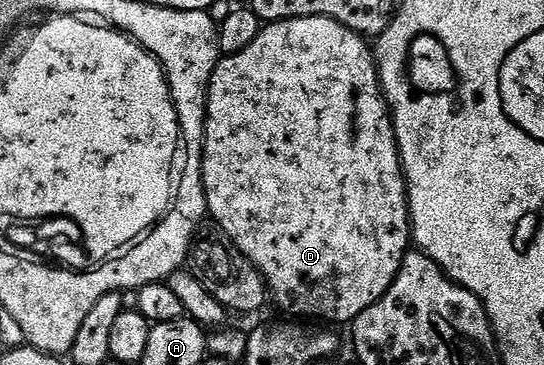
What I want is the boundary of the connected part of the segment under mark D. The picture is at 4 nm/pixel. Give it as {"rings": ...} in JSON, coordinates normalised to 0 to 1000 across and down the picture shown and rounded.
{"rings":[[[551,47],[533,58],[506,58],[489,66],[482,77],[480,93],[461,118],[461,129],[447,129],[447,140],[423,145],[408,153],[401,167],[392,214],[384,230],[384,279],[381,282],[381,337],[377,340],[377,411],[373,414],[373,512],[377,515],[377,542],[384,570],[382,592],[393,595],[397,625],[406,627],[439,677],[439,688],[461,723],[480,745],[487,762],[493,811],[524,858],[540,858],[537,863],[546,874],[568,874],[561,868],[577,868],[574,874],[583,885],[605,885],[597,879],[634,879],[645,885],[662,858],[675,852],[695,819],[702,814],[719,786],[719,775],[730,759],[730,745],[737,737],[737,723],[746,693],[756,682],[756,619],[752,614],[752,537],[744,521],[744,477],[737,471],[737,427],[730,411],[730,384],[722,356],[722,323],[715,307],[715,290],[708,285],[708,268],[700,252],[700,214],[693,205],[693,159],[680,115],[664,93],[645,85],[636,68],[627,68],[619,58],[610,58],[605,47]]]}

